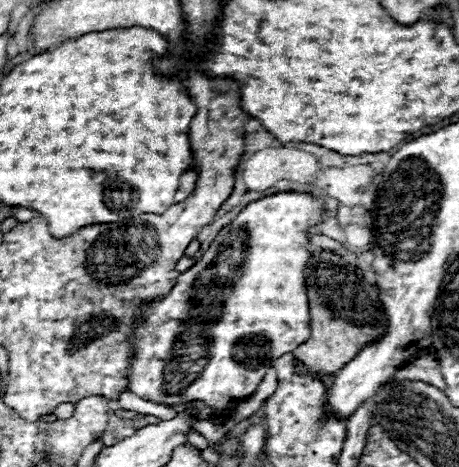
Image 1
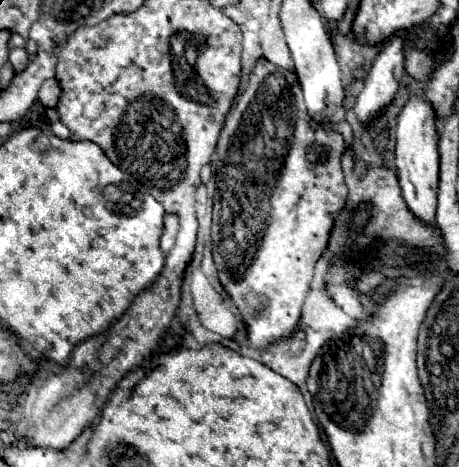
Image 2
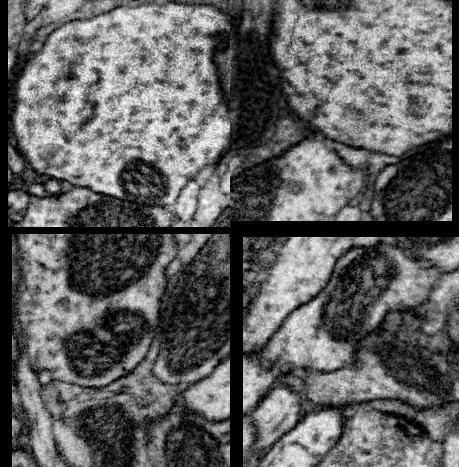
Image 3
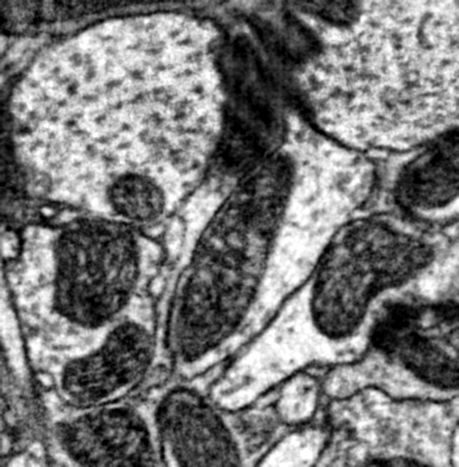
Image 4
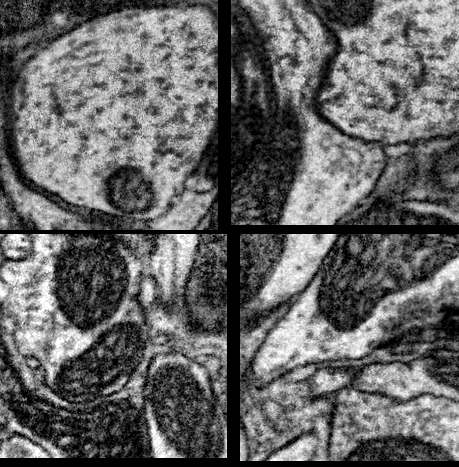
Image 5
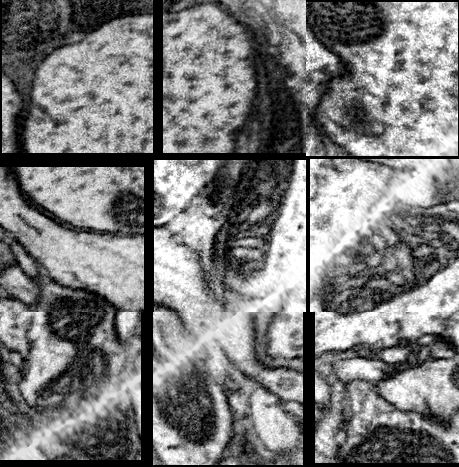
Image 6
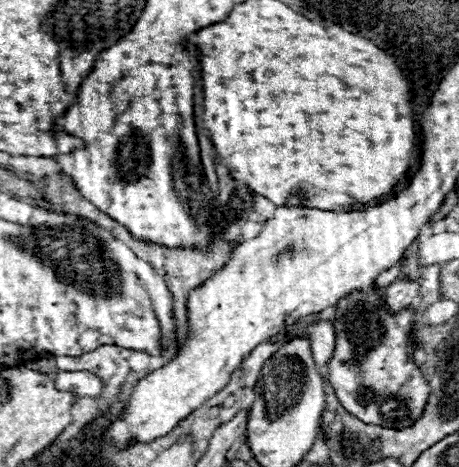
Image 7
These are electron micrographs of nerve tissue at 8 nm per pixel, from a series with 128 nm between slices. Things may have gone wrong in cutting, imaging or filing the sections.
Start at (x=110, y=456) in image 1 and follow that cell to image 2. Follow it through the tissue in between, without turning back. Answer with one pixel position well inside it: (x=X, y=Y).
(x=318, y=74)

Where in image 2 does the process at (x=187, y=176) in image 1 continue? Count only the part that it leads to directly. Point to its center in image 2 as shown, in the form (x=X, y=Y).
(x=168, y=238)

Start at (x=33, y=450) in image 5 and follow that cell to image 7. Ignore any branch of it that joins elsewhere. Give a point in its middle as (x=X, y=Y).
(x=458, y=461)

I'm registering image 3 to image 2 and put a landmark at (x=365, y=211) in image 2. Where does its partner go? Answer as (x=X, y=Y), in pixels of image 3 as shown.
(x=324, y=347)

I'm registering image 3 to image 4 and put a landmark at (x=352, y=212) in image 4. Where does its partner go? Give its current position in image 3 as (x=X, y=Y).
(x=346, y=212)

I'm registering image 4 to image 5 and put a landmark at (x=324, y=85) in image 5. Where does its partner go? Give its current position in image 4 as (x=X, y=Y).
(x=323, y=94)

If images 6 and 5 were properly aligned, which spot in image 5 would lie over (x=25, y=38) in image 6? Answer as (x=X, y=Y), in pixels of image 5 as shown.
(x=19, y=32)

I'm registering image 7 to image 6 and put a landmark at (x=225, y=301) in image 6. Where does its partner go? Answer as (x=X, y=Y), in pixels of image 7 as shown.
(x=228, y=291)

